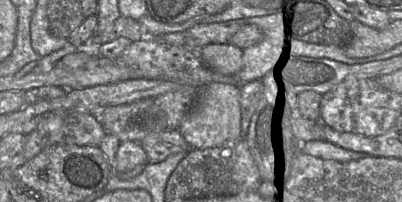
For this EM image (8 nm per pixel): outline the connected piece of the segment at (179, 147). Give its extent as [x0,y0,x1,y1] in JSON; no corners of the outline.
[140,132,191,163]

